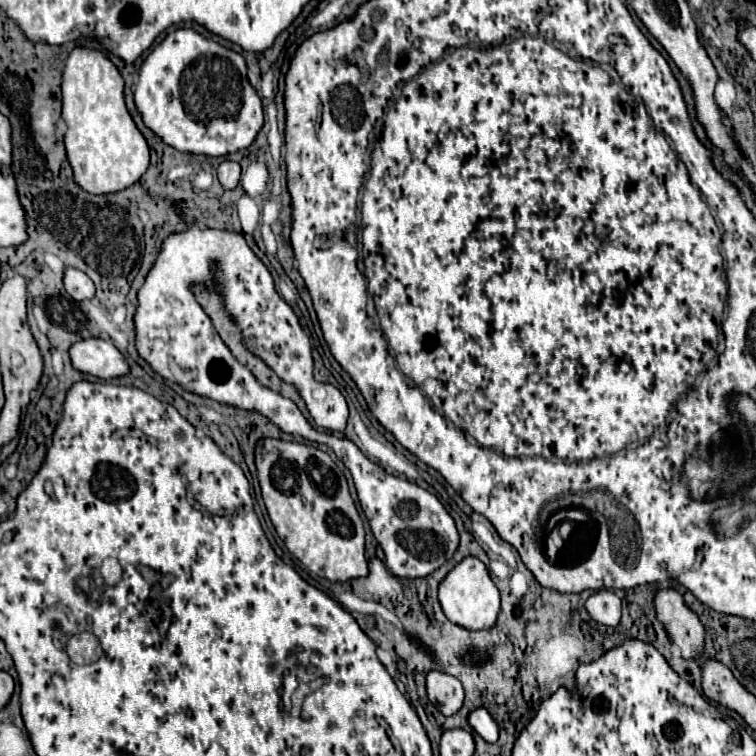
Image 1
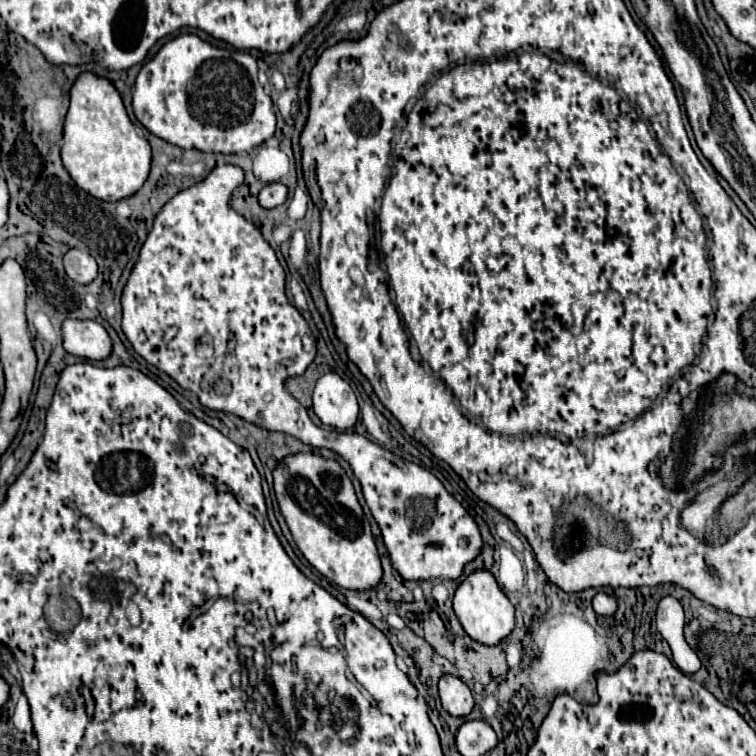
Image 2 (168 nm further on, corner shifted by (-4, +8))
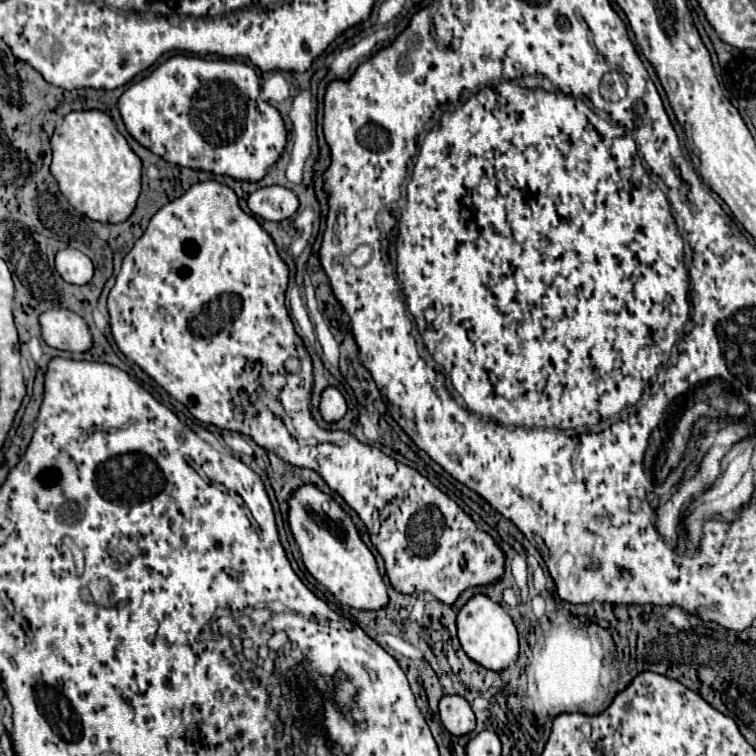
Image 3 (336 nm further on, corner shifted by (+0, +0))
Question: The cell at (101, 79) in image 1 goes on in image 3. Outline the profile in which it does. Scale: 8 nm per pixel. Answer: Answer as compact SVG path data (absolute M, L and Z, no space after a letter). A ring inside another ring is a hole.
M75 110L63 118L63 124L55 128L51 136L53 162L51 174L55 176L61 192L67 196L69 204L83 212L85 216L99 222L123 222L135 210L135 202L141 192L141 158L131 150L123 134L117 130L109 114L101 110Z

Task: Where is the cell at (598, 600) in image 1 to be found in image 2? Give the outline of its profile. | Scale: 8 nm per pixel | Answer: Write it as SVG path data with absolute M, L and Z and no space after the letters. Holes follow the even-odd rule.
M597 594L593 598L593 610L597 614L603 614L603 616L609 616L609 614L615 614L617 610L617 600L613 596L607 596L607 594Z

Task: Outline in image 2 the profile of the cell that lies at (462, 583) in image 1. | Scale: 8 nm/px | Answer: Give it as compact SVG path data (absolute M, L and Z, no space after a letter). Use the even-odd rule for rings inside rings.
M487 570L473 572L455 592L453 610L463 626L463 630L483 646L497 646L501 644L515 628L515 606L499 588L497 580Z

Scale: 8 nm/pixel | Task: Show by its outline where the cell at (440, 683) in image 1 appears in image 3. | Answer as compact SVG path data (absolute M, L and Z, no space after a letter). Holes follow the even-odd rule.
M443 696L439 700L439 716L443 726L455 734L467 734L475 728L475 714L463 696Z

